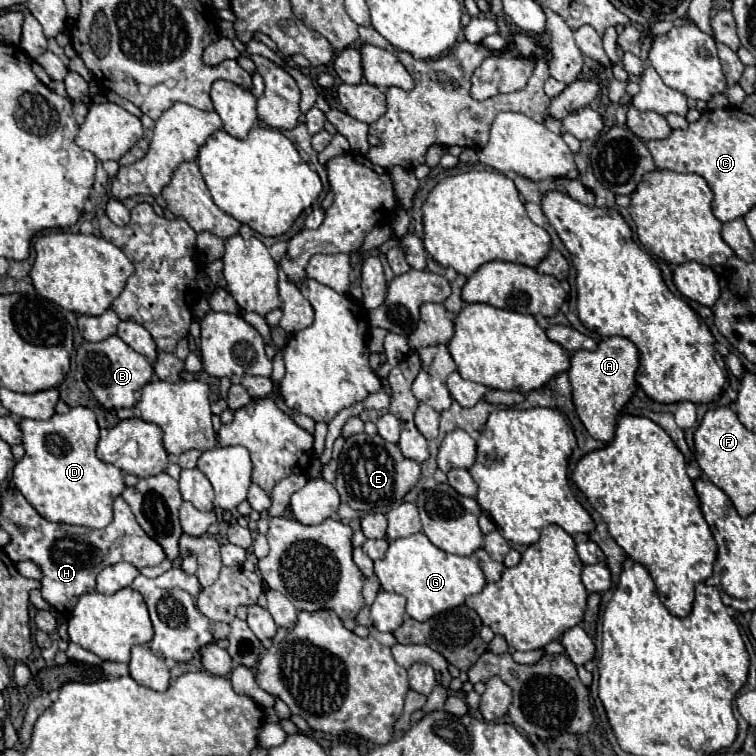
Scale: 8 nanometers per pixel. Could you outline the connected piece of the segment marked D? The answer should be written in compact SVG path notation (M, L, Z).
M78 406L70 408L66 414L54 414L50 420L22 420L22 446L24 458L16 462L12 470L12 482L22 492L22 496L32 504L32 508L46 518L48 522L58 524L74 524L74 526L88 526L88 528L106 528L112 520L112 502L122 494L126 488L122 472L96 458L96 444L98 444L98 424L96 414L90 408Z

